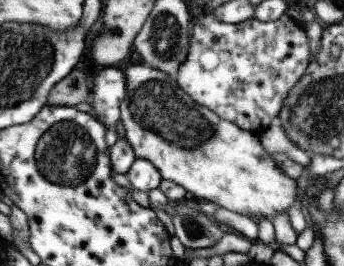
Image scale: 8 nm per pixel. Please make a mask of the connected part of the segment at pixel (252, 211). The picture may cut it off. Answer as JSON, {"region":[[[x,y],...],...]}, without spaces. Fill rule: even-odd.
{"region":[[[147,64],[143,65],[131,65],[127,67],[123,72],[125,75],[126,93],[124,102],[120,106],[120,131],[121,134],[129,141],[134,151],[134,155],[137,159],[147,159],[150,163],[153,163],[157,167],[159,174],[165,180],[181,184],[185,190],[192,193],[195,197],[201,197],[208,201],[213,201],[221,208],[227,208],[231,211],[237,212],[241,215],[250,217],[271,218],[277,214],[277,212],[287,212],[289,207],[293,205],[297,196],[298,185],[296,179],[287,176],[279,167],[275,165],[273,159],[269,157],[270,154],[263,149],[259,132],[245,131],[241,129],[236,123],[221,119],[216,113],[213,113],[209,108],[198,105],[193,99],[179,88],[176,83],[175,77],[169,76],[167,73],[155,70],[152,66]]]}

